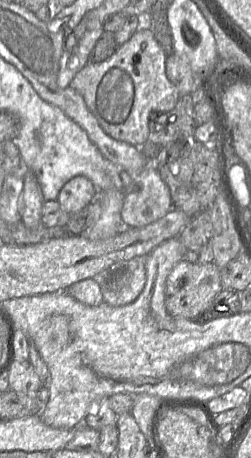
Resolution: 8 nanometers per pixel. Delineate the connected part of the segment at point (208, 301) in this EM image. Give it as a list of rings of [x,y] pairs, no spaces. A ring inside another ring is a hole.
[[[182,259],[167,276],[165,306],[172,316],[195,320],[209,308],[222,289],[219,269],[213,262],[198,264]]]

